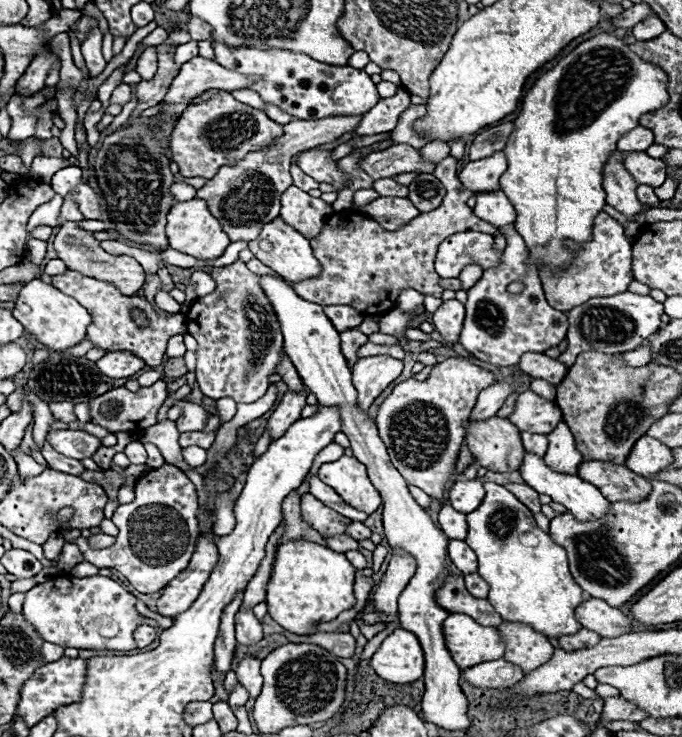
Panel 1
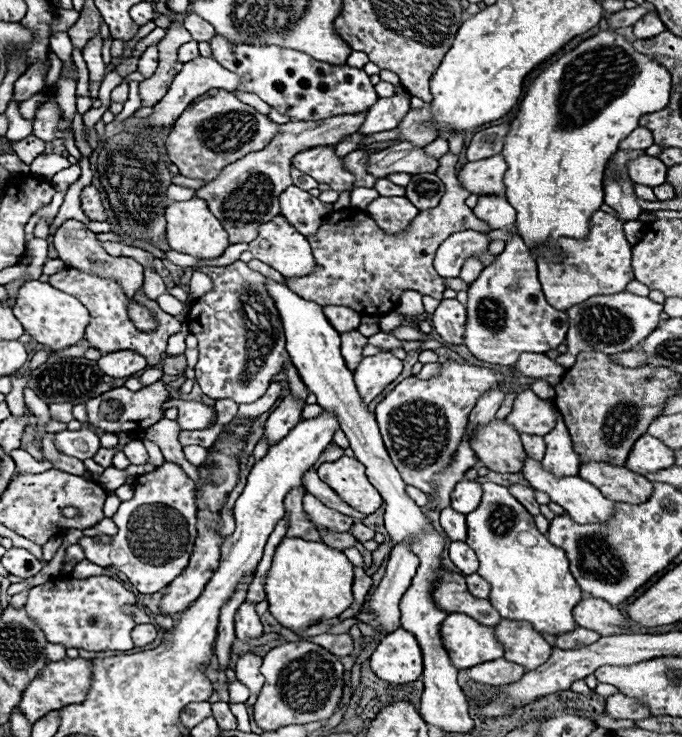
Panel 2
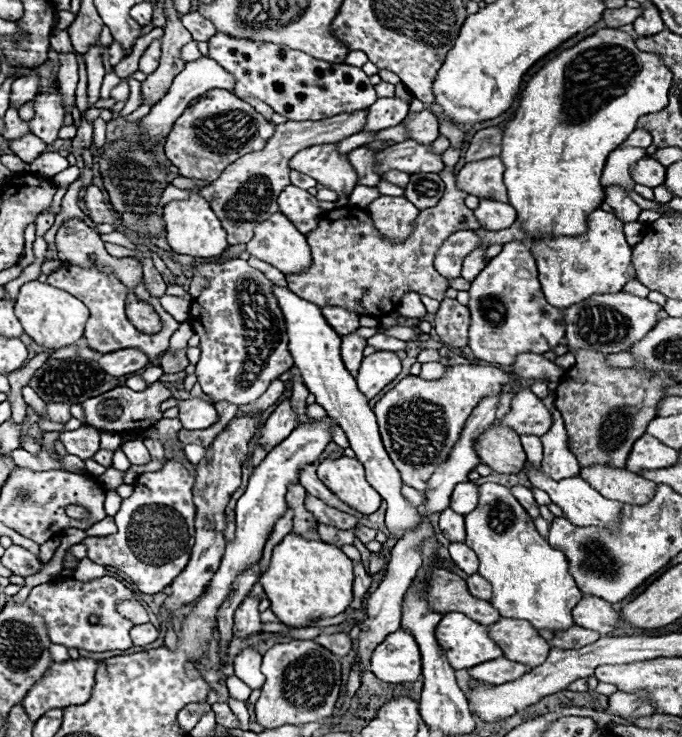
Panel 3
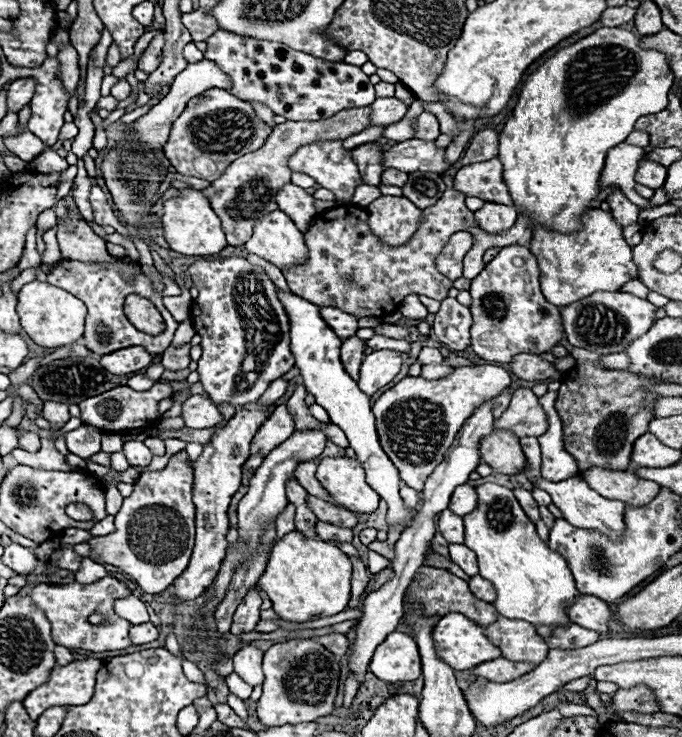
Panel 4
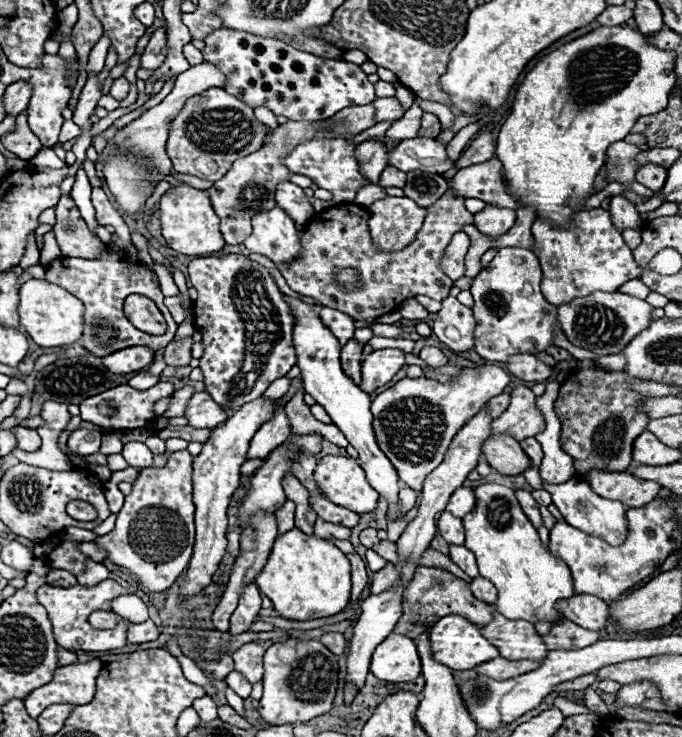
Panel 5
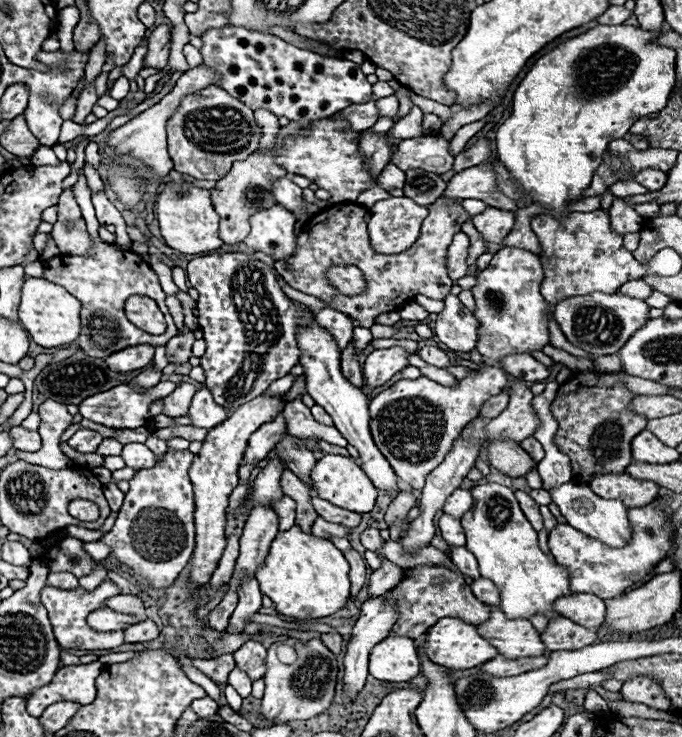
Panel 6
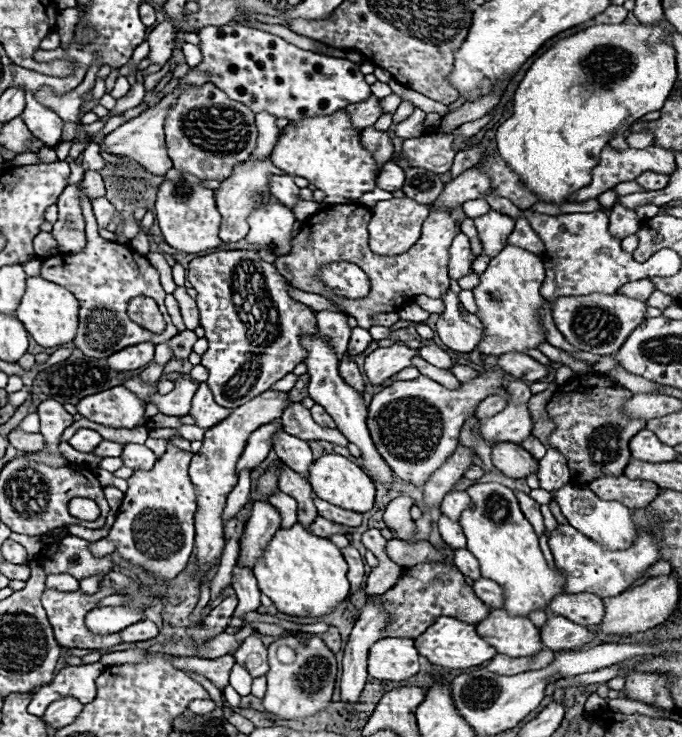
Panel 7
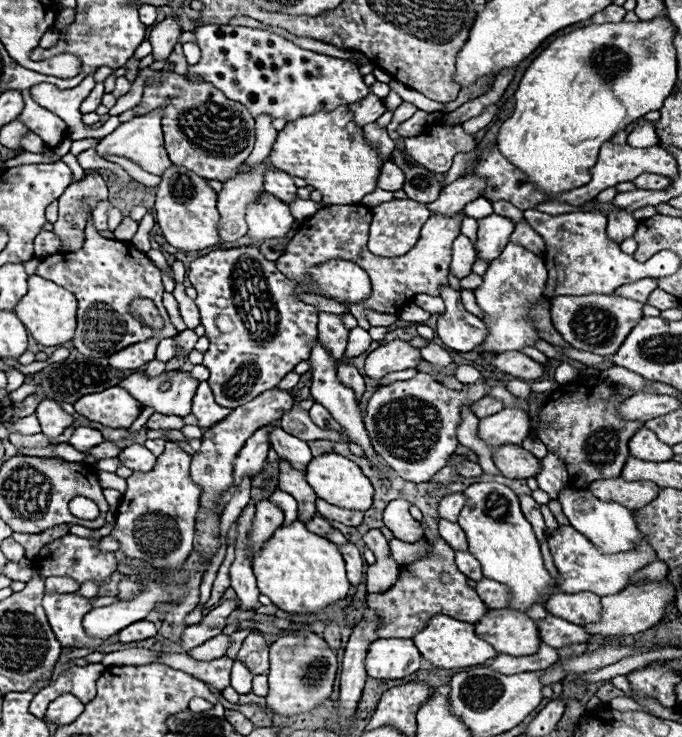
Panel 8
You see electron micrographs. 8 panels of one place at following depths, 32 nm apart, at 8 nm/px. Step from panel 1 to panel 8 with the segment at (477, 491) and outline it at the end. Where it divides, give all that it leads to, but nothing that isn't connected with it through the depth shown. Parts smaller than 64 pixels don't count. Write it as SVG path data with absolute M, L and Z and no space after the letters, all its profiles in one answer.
M458 492L458 494L450 494L450 496L444 496L444 498L438 502L438 518L444 518L444 520L450 520L450 522L456 522L460 510L464 508L464 504L466 504L466 498L464 498L462 492Z

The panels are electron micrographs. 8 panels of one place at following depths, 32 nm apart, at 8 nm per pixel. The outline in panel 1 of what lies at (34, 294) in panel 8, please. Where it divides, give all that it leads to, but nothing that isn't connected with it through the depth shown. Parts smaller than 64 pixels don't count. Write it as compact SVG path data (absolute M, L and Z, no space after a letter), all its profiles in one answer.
M30 280L20 288L16 306L12 314L22 322L22 326L46 348L62 352L86 338L86 328L90 324L90 314L88 310L74 300L72 296L60 292L58 288L42 282L42 280Z

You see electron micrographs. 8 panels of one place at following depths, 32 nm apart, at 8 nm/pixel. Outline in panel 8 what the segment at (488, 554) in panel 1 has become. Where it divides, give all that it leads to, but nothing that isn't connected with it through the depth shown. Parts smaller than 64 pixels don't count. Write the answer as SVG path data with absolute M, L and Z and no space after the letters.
M478 482L464 490L466 508L462 508L458 524L466 532L468 550L482 564L484 578L498 580L512 590L512 610L526 612L536 600L548 600L556 586L548 590L552 576L544 568L540 554L540 544L532 532L530 522L520 512L518 496L504 484L498 482Z

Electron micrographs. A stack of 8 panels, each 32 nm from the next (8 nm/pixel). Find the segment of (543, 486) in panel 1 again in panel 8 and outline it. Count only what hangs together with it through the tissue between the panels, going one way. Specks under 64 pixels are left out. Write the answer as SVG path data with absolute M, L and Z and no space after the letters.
M570 486L560 492L558 502L562 504L566 518L570 520L570 526L574 526L578 532L582 532L604 554L626 552L626 550L636 548L642 542L642 534L636 528L632 512L616 502L596 500L590 490L576 490Z

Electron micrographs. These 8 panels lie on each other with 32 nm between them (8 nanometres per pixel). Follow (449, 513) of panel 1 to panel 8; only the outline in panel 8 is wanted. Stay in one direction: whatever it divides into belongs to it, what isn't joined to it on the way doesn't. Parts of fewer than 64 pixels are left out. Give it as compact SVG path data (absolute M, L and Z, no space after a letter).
M440 520L440 536L442 536L456 552L466 552L466 550L468 550L466 536L464 536L462 528L460 528L456 522Z

